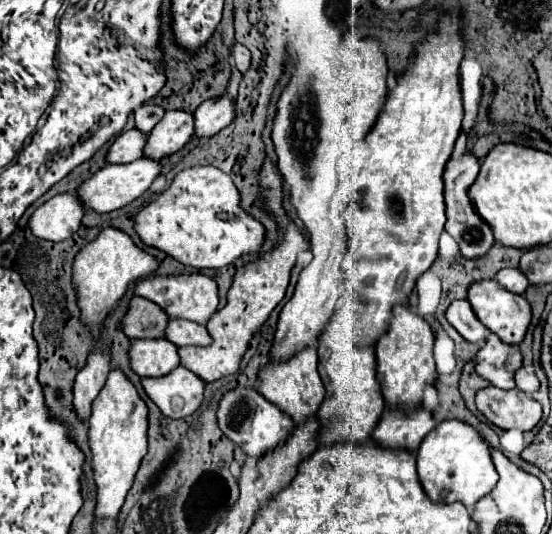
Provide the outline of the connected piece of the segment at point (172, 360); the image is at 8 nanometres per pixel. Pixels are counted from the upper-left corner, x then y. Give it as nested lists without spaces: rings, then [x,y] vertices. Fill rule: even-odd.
[[[136,339],[130,345],[130,363],[140,377],[160,377],[180,365],[178,349],[166,339]]]

